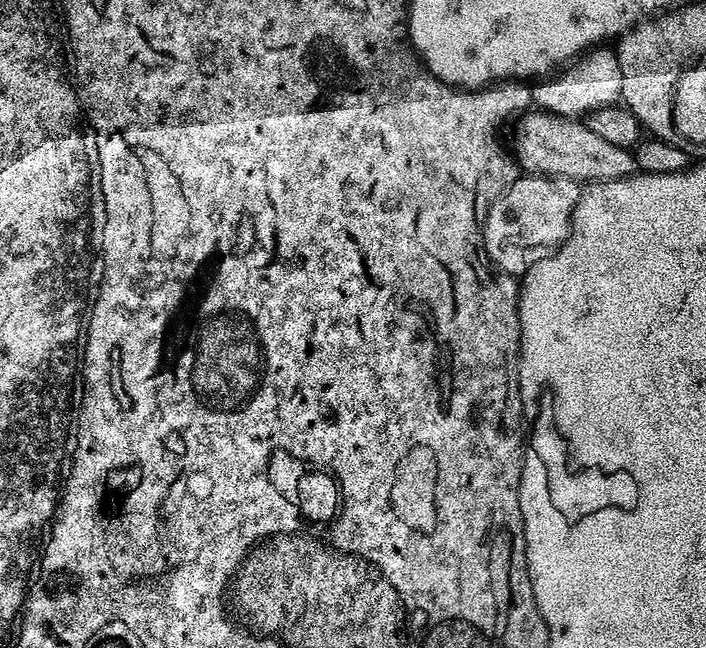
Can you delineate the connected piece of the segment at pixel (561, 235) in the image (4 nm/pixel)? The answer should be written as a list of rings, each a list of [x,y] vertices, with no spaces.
[[[528,178],[517,183],[507,201],[508,209],[504,212],[500,233],[497,236],[489,235],[486,240],[486,252],[493,265],[505,276],[520,278],[529,268],[567,244],[581,195],[581,185],[575,180]]]

